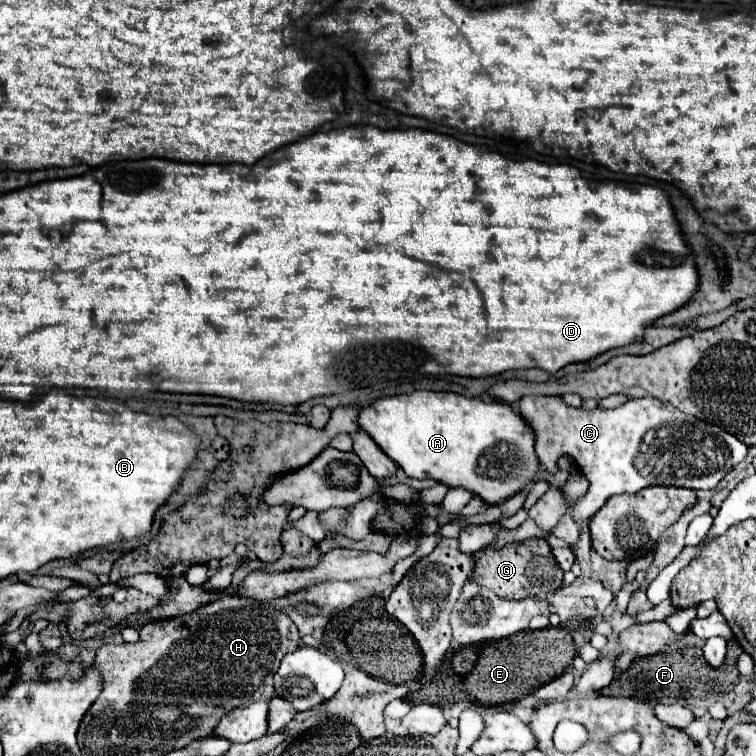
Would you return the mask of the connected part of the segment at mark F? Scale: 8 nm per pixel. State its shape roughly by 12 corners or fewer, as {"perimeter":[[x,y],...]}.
{"perimeter":[[700,648],[638,658],[602,694],[666,702],[729,692],[743,649],[718,674]]}

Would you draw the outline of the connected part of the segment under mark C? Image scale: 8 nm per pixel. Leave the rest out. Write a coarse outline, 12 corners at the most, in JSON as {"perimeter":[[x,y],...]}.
{"perimeter":[[524,396],[540,464],[570,456],[592,518],[648,486],[710,490],[748,454],[650,396]]}

